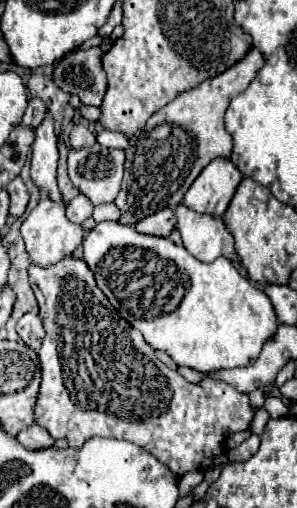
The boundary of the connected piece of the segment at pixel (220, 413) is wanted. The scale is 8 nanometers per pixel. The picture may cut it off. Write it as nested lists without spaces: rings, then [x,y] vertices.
[[[68,256],[48,268],[32,264],[28,274],[40,304],[40,320],[46,330],[46,338],[38,350],[42,382],[34,406],[34,424],[46,428],[54,440],[66,438],[69,447],[73,448],[82,448],[82,444],[94,436],[128,440],[146,448],[156,460],[182,478],[190,470],[208,470],[214,464],[214,458],[226,452],[226,436],[250,428],[256,408],[252,408],[248,394],[238,392],[212,376],[202,378],[200,384],[192,384],[176,370],[162,364],[156,358],[154,348],[118,314],[96,286],[84,260]]]

